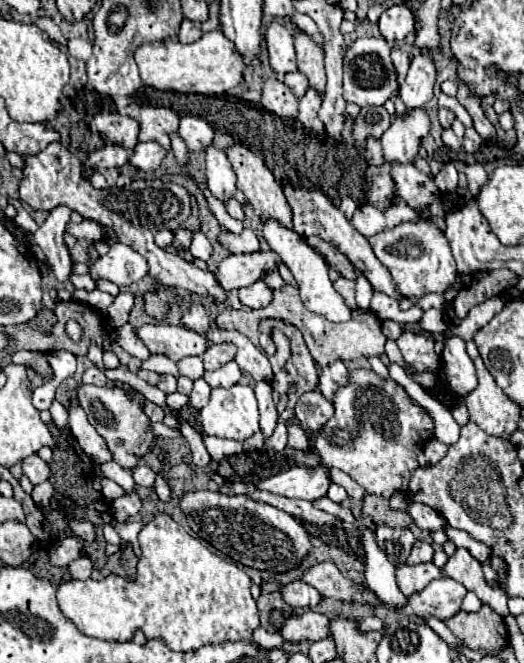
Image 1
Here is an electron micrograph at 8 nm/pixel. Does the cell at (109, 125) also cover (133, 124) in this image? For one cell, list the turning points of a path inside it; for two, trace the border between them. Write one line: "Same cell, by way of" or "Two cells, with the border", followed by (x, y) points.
Same cell, by way of (111, 129)

